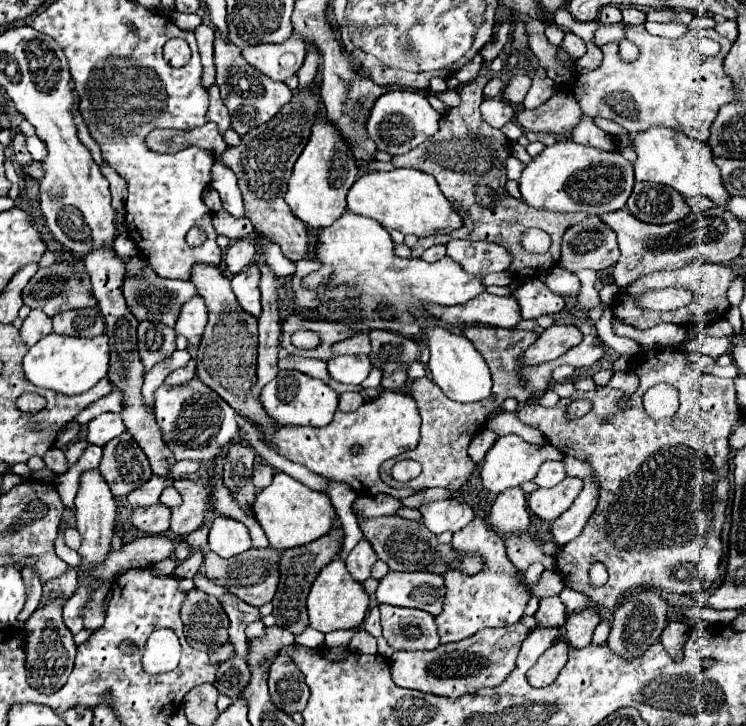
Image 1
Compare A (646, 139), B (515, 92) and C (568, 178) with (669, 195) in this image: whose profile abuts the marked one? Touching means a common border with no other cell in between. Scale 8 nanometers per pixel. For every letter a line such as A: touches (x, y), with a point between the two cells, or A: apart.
A: touches (665, 185)
B: apart
C: touches (629, 194)

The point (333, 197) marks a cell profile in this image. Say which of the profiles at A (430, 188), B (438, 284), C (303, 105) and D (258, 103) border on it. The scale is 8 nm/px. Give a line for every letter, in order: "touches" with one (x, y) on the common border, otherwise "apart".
A: touches (349, 190)
B: touches (335, 220)
C: touches (291, 174)
D: apart

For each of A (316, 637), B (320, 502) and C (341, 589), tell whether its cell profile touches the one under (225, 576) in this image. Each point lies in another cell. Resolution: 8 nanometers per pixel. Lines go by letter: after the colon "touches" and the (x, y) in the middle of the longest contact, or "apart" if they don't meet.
A: apart
B: touches (275, 549)
C: apart

